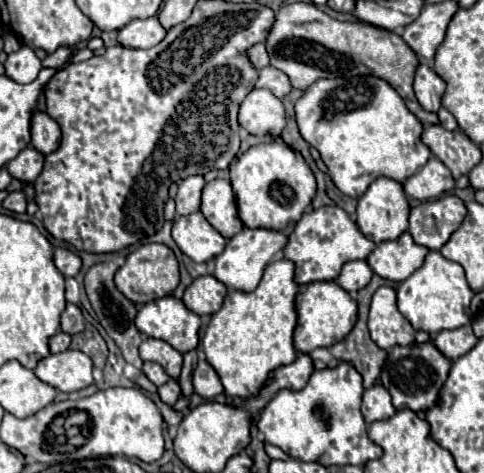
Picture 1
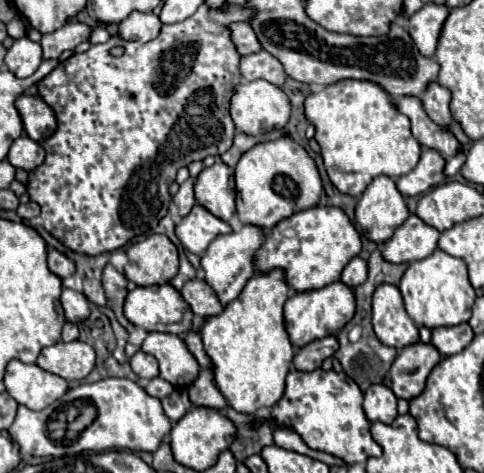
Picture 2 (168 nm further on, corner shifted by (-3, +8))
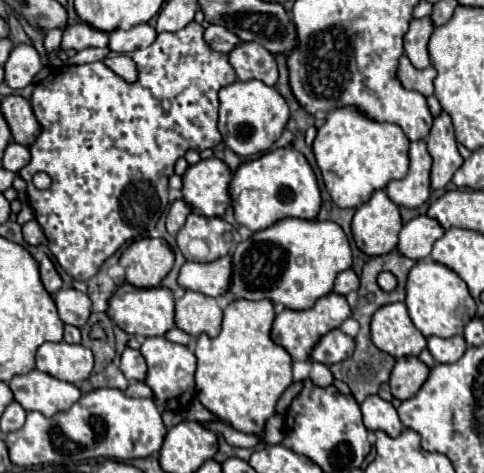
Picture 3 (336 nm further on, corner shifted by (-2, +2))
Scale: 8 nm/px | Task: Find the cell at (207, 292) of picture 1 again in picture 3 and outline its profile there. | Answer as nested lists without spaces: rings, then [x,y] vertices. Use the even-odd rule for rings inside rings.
[[[189,290],[175,302],[175,326],[193,338],[199,334],[215,338],[221,326],[221,306],[215,298]]]

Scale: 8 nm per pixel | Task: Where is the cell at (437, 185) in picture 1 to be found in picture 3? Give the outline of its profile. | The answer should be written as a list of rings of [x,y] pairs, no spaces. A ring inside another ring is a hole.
[[[425,140],[411,142],[409,146],[409,172],[401,180],[391,180],[385,188],[387,196],[405,208],[419,208],[431,192],[429,172],[431,172],[431,156],[427,152]]]

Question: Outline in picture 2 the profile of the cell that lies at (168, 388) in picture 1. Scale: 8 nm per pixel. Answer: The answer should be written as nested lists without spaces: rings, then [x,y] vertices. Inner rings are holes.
[[[152,378],[152,380],[148,380],[148,384],[146,384],[146,392],[150,394],[150,396],[154,396],[154,398],[166,398],[170,392],[174,390],[174,386],[168,382],[168,380],[164,380],[164,378]]]

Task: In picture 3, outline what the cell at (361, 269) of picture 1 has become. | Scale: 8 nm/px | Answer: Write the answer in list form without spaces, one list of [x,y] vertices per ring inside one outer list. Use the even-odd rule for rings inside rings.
[[[349,268],[349,270],[343,270],[343,272],[335,278],[333,292],[347,296],[349,292],[353,292],[353,290],[357,290],[357,288],[359,288],[359,278],[357,278],[357,274]]]

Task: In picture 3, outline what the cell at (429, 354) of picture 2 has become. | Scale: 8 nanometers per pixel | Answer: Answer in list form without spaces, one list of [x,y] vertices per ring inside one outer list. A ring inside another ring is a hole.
[[[407,356],[407,358],[399,358],[391,370],[391,378],[389,378],[389,386],[391,386],[391,394],[397,400],[407,400],[411,396],[415,396],[419,392],[419,388],[423,386],[423,382],[427,380],[429,368],[415,356]]]

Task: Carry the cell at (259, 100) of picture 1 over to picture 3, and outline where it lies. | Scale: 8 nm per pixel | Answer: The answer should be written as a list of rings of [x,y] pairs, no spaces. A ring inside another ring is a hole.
[[[235,80],[219,90],[219,132],[227,148],[239,156],[253,156],[265,152],[285,130],[289,120],[289,106],[283,96],[259,80]]]

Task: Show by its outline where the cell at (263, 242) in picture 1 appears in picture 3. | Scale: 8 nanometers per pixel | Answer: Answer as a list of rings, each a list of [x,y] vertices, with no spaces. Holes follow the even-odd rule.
[[[219,258],[209,264],[185,262],[179,270],[177,284],[185,290],[195,290],[205,296],[227,294],[227,278],[231,278],[231,258]]]

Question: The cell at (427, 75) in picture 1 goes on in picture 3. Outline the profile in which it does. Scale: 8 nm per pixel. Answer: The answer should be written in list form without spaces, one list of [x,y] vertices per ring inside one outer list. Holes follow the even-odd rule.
[[[445,112],[439,118],[435,118],[431,132],[427,136],[427,148],[433,158],[431,188],[433,190],[445,188],[447,182],[451,182],[455,170],[463,164],[463,158],[457,152],[457,142],[453,136],[451,118]]]

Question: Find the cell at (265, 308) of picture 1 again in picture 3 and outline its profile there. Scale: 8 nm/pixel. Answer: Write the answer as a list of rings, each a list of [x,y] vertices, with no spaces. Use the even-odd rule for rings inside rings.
[[[233,300],[223,310],[221,332],[217,338],[201,334],[197,338],[197,370],[195,388],[199,402],[231,428],[245,434],[261,434],[265,422],[273,416],[275,404],[291,378],[291,356],[271,338],[271,324],[275,318],[273,304],[267,300],[247,302]]]

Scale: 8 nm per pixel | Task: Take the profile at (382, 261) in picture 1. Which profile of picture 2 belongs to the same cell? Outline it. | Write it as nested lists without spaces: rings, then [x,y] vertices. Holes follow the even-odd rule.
[[[416,214],[396,228],[394,236],[382,246],[382,258],[392,264],[410,264],[430,256],[438,246],[440,232],[424,224]]]

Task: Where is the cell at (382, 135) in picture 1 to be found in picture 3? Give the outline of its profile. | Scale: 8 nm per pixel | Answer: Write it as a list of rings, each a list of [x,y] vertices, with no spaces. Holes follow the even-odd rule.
[[[351,106],[327,114],[327,122],[315,136],[313,154],[333,202],[339,208],[357,208],[365,204],[375,190],[383,190],[387,182],[407,174],[407,146],[409,140],[399,126],[369,120]]]

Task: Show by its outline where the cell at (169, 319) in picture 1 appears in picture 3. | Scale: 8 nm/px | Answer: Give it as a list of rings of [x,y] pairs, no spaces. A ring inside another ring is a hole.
[[[129,284],[119,286],[107,308],[109,318],[127,334],[133,336],[163,336],[167,330],[175,326],[175,304],[173,304],[173,292],[165,286],[157,288],[131,288]]]

